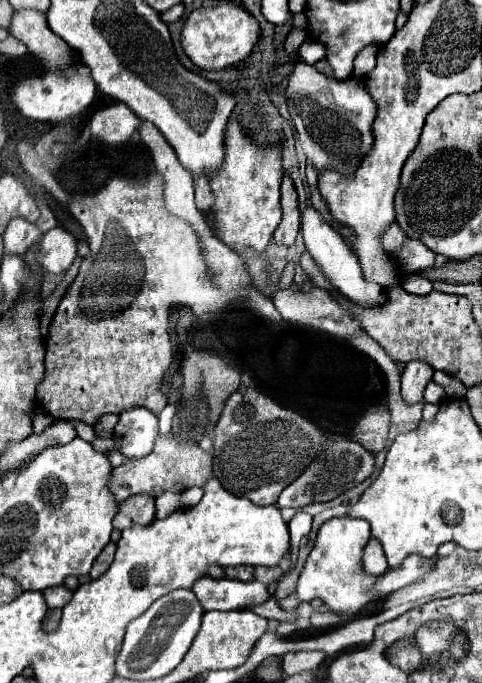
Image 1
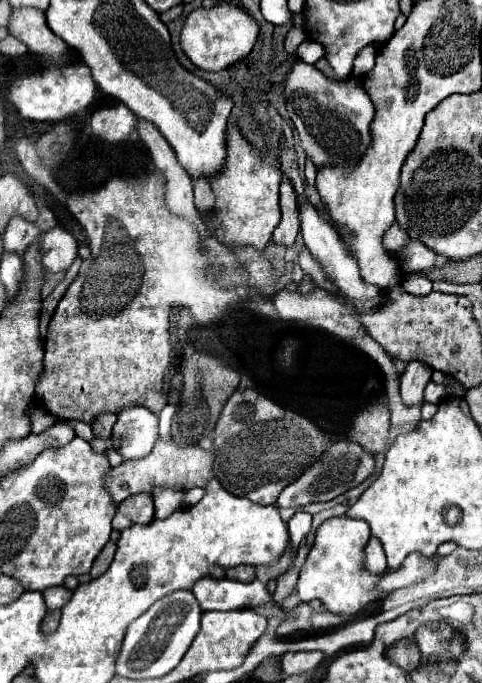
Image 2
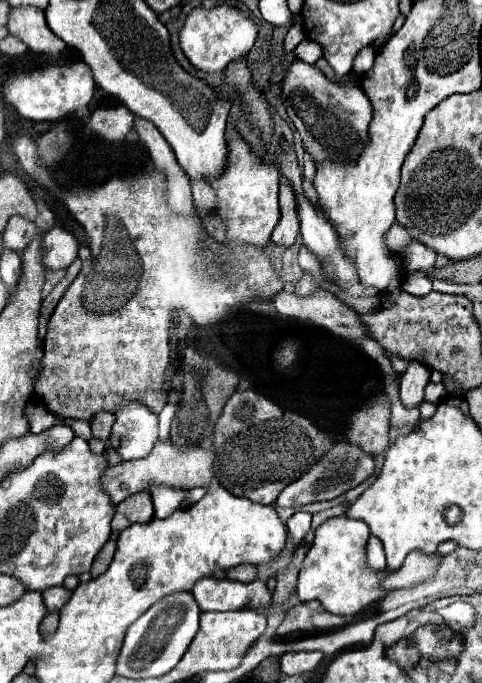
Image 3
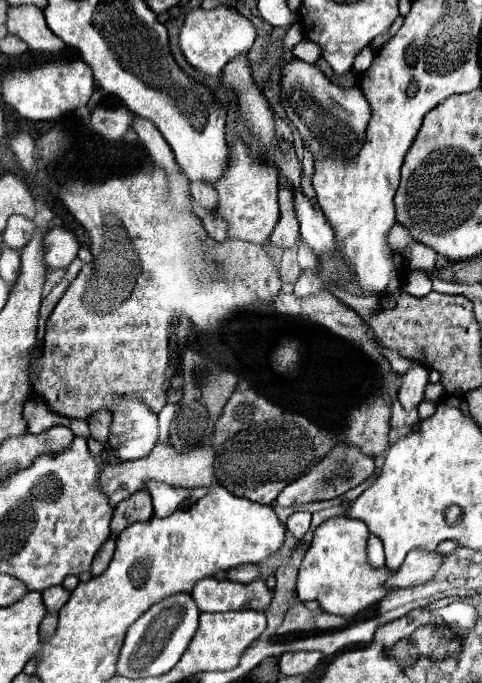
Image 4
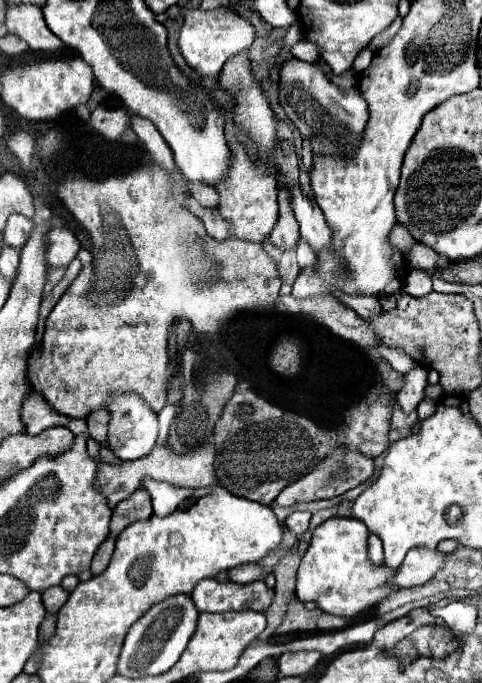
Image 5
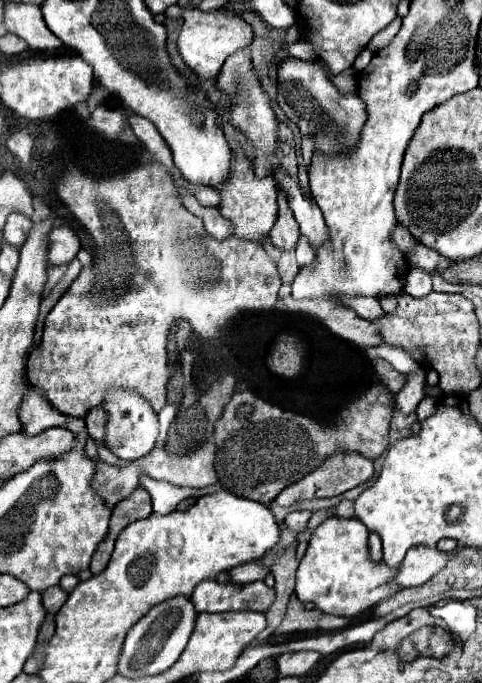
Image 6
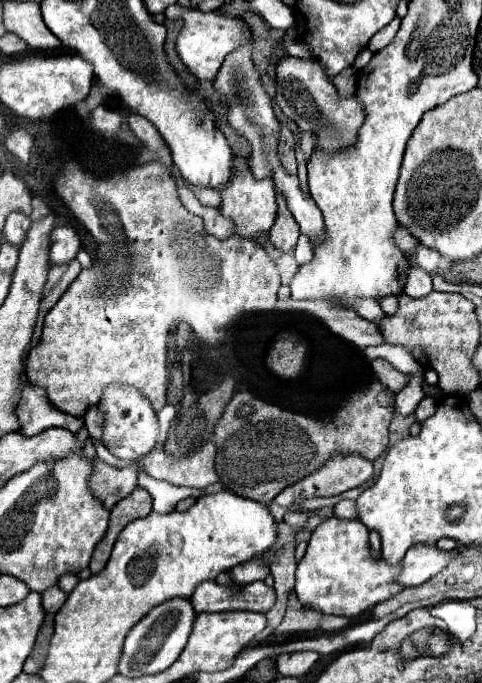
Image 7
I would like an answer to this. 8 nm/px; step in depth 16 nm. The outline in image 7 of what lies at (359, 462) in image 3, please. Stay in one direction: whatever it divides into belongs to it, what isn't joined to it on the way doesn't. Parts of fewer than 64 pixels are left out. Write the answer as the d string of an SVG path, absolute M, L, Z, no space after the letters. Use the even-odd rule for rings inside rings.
M336 454L304 480L284 488L276 496L276 502L280 506L292 506L298 498L306 500L316 496L338 496L370 478L372 464L368 460L360 458L358 454Z

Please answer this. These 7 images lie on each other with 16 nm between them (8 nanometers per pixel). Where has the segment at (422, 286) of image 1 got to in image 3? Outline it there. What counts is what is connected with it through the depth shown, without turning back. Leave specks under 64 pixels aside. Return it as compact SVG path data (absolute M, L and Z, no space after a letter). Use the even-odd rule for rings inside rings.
M412 272L404 280L402 290L406 290L408 294L414 294L414 296L426 296L428 292L432 292L432 280L424 272Z

